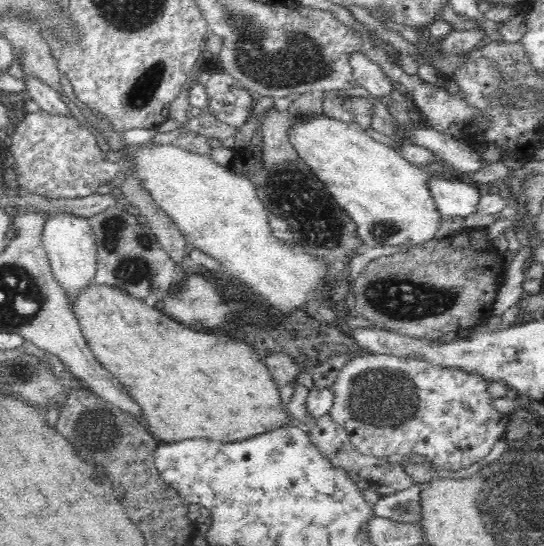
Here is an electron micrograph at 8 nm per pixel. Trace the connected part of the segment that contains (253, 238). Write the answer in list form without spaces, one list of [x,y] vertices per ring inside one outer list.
[[[176,143],[144,147],[135,157],[137,171],[134,172],[134,176],[142,179],[142,184],[150,191],[154,201],[180,230],[184,240],[192,243],[194,249],[200,249],[206,255],[210,255],[226,273],[252,287],[256,295],[262,295],[272,307],[276,307],[286,317],[296,311],[308,311],[308,305],[314,303],[329,306],[328,261],[302,251],[296,244],[275,237],[268,222],[269,211],[248,178],[232,173],[226,166],[214,162],[209,155],[185,151]]]

